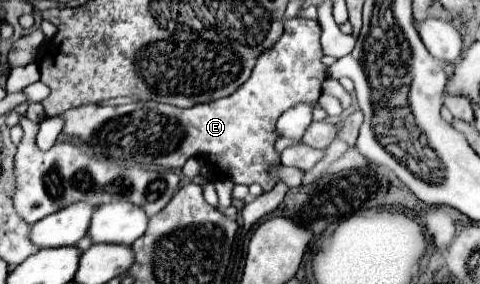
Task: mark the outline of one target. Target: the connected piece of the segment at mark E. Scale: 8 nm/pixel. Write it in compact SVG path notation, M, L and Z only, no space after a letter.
M295 17L285 23L285 31L281 39L261 53L257 57L257 63L253 67L251 77L247 79L245 85L241 85L235 93L229 97L211 101L211 103L201 103L189 109L173 107L173 105L161 105L153 101L135 101L129 105L81 105L75 109L65 111L59 115L65 125L61 131L61 137L81 141L87 149L91 149L97 157L107 157L115 161L135 161L139 165L159 165L165 169L181 169L189 157L203 157L209 159L209 163L215 167L215 175L219 177L229 177L233 183L259 183L263 191L271 191L275 187L275 181L269 177L267 169L271 165L279 163L279 155L275 153L275 123L285 113L287 109L299 105L299 103L309 103L315 105L319 95L321 95L321 83L327 79L325 71L327 67L321 63L323 51L319 43L321 27L313 19L305 17Z

